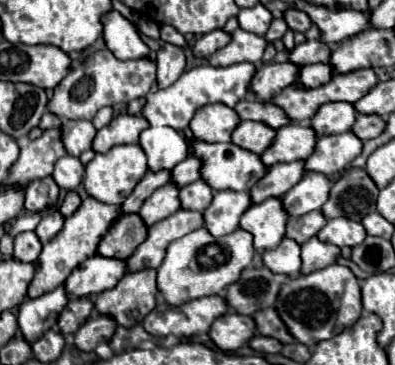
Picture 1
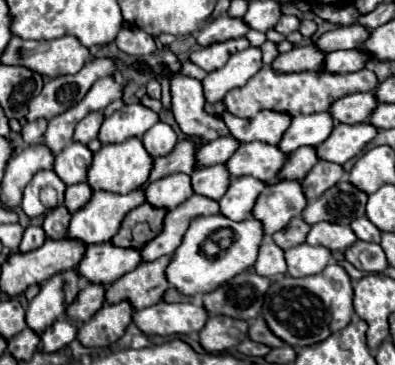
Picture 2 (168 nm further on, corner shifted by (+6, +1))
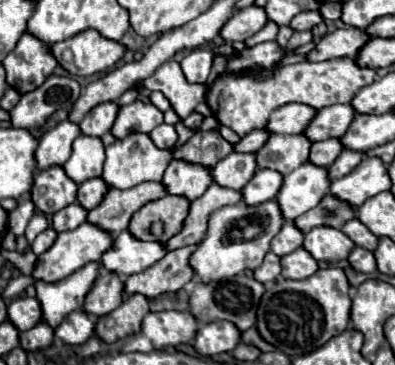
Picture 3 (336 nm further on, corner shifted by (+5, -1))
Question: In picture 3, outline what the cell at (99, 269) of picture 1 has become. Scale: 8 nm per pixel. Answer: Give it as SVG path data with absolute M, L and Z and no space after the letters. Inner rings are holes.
M124 230L112 244L110 250L104 252L102 256L102 266L116 272L116 274L138 274L152 266L156 260L164 258L168 254L166 244L152 240L152 242L142 242L134 238L128 230Z

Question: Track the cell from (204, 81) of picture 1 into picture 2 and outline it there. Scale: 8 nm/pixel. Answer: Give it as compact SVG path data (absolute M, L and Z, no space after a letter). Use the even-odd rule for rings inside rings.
M247 48L237 54L233 54L223 68L217 68L209 72L201 84L205 98L215 104L217 100L223 100L229 90L245 86L245 82L257 74L261 68L261 50L259 48Z

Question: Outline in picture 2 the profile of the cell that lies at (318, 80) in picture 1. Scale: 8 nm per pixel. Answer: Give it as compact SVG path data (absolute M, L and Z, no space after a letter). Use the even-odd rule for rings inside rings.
M337 50L325 54L323 70L331 74L347 74L347 72L361 70L369 60L371 60L369 54L361 50Z

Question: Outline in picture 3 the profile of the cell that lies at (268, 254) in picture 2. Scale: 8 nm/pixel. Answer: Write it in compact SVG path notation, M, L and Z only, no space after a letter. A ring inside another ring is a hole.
M268 252L266 256L264 256L264 260L262 260L262 264L254 270L254 278L258 280L258 282L268 282L268 280L274 280L274 278L278 278L278 274L280 274L280 258L274 254L274 252Z

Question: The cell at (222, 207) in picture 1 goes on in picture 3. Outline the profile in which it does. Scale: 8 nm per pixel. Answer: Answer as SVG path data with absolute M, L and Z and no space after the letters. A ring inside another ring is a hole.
M260 168L254 174L254 178L248 182L248 186L242 190L244 204L258 206L266 200L272 200L272 198L276 198L280 186L282 186L282 174L280 172L274 172L270 168Z

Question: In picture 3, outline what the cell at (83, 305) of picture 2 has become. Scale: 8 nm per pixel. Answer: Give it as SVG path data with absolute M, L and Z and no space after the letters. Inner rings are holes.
M104 270L96 278L92 290L88 292L84 310L94 316L104 316L110 314L114 308L118 308L122 304L122 298L124 298L124 280L120 278L120 274Z

